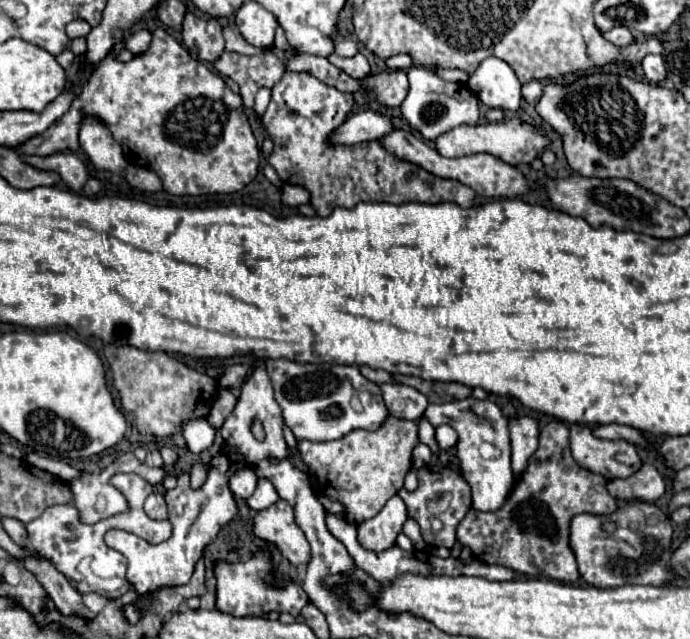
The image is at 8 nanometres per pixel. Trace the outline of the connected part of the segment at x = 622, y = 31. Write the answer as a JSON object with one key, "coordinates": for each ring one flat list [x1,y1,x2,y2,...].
{"coordinates":[[613,27,611,31,605,31,603,37,607,41,611,41,613,45,617,45,617,47,625,47,625,45,633,43,633,35,631,35,631,31,627,27]]}

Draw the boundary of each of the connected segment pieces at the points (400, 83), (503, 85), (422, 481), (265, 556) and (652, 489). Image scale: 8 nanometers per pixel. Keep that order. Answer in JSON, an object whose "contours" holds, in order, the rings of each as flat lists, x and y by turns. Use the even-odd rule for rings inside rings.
{"contours":[[[389,69,383,73,369,73,365,79,355,81,355,83,347,83,349,89,339,89,343,93,357,93,363,89,371,89,371,93,375,93,377,101,383,107,399,107,403,103,403,99,407,97,407,75,401,69]],[[497,57,485,59,469,79,471,91,487,105,517,111,521,103,521,83,515,71]],[[433,465,431,471,429,471,427,467,423,467,423,469,417,471,417,475,419,475,419,487,417,487,415,491,401,489,401,491,399,491,399,497,405,501,407,511,409,511,409,517,419,523,421,535,423,535,425,543,439,547,439,545,437,545,437,543,439,543,437,539,443,537,443,535,437,535,437,533,433,531,433,527,431,527,431,517,439,517,439,519,443,521,443,527,445,527,445,547,451,549,453,543,457,541,457,537,455,537,457,525,459,525,459,521,465,517,467,509,471,507,471,489,469,489,467,481,465,481,459,473,455,473,455,471,451,471,451,469,445,469,443,465,441,465,441,467,439,467,439,465],[443,495,449,495,449,497,447,497,445,501,441,501]],[[261,553,251,557,245,563,215,563,217,577,217,609,235,617,267,617,271,611,291,613,293,617,301,615,301,609,309,603,307,593,301,585,285,581,281,589,269,585,273,575,273,565,269,553],[287,585,287,587,285,587]],[[643,465,635,475,627,479,609,481,607,489,615,499,621,501,639,499,639,501,655,503,659,497,665,495,665,479,657,473,653,465]]]}

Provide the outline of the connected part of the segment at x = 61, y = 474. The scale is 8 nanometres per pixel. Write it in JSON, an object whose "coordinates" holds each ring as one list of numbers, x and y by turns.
{"coordinates":[[29,453,29,455,27,455,27,461,29,461,33,467,39,467,39,469,43,469,43,471,47,471,47,473,51,473,51,475,63,479,63,481,71,481,73,477,79,475,79,471,73,469,73,467,69,467,67,463,55,461,55,459,49,459,49,457,41,457,41,455,37,455,37,453]]}

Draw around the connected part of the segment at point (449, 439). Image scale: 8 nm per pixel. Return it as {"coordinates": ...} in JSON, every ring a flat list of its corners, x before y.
{"coordinates":[[439,425,435,429,435,437,441,449,451,449,457,445,457,431,451,425]]}

